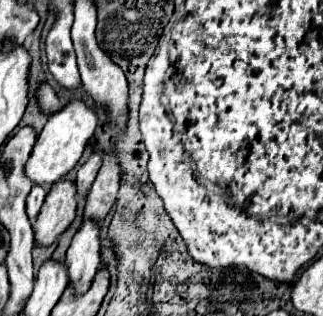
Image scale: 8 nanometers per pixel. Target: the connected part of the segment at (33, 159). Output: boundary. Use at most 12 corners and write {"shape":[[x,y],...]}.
{"shape":[[70,101],[40,131],[24,167],[54,185],[82,157],[98,119]]}

